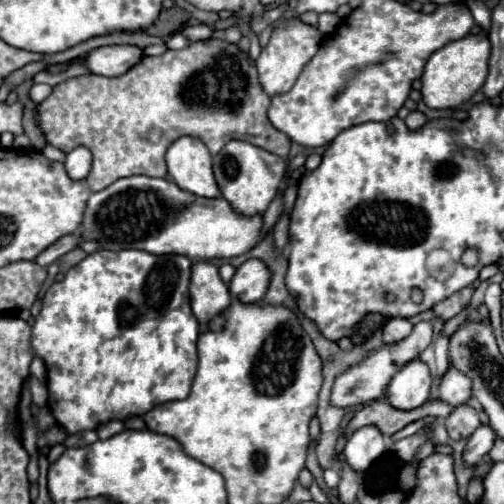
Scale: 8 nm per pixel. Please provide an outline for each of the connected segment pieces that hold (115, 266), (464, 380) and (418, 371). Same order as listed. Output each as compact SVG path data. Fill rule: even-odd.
M125 249L125 251L95 251L87 255L79 265L71 267L65 273L65 279L59 283L53 283L45 297L45 309L35 317L33 331L31 331L31 347L37 357L45 361L47 367L47 389L49 389L49 409L55 415L57 423L67 431L67 435L75 435L79 431L93 431L101 423L107 423L111 419L129 419L137 415L145 415L157 403L167 403L175 399L185 399L189 395L189 387L193 383L193 375L197 371L197 339L199 339L199 323L193 317L191 305L189 305L189 271L191 271L191 259L183 255L161 255L155 257L147 251L139 249Z
M451 367L439 385L439 399L457 407L467 403L473 397L473 381L467 375L461 375L455 367Z
M421 359L409 361L405 367L397 371L397 375L393 375L387 387L389 403L403 411L423 405L429 399L431 379L433 377L427 363L423 363Z

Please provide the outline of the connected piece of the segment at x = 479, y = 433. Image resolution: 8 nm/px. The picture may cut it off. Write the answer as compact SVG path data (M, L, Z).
M481 425L467 441L467 447L463 451L463 463L465 467L475 467L483 455L487 455L491 451L495 443L495 431L489 425Z

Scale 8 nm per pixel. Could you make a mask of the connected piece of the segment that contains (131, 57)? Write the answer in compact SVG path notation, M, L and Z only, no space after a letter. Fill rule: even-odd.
M109 45L89 51L87 55L79 57L79 63L85 65L91 73L103 75L103 77L117 77L123 75L127 69L131 69L139 59L143 57L143 51L133 45Z

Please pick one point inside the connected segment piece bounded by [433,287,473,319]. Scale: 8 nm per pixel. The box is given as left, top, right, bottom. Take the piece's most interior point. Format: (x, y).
(453, 305)

